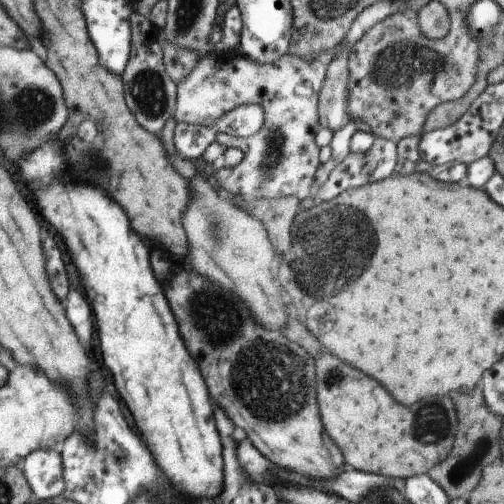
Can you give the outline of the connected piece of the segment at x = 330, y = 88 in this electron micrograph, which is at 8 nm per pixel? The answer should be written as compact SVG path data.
M337 49L334 52L332 65L328 67L328 77L320 91L320 124L331 132L343 129L350 120L346 104L349 52L349 49Z

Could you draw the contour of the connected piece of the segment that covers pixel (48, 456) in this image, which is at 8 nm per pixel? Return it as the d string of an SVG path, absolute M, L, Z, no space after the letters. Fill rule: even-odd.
M53 449L33 450L20 462L24 478L39 500L59 497L64 490L60 454Z

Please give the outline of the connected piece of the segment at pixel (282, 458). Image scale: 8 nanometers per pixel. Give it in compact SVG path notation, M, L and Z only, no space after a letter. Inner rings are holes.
M181 270L179 274L169 274L165 280L165 298L169 298L169 306L173 306L173 314L177 314L177 322L181 322L181 338L185 338L185 346L189 346L189 354L193 354L193 358L197 358L197 362L201 362L201 374L205 374L205 382L209 382L209 394L213 394L213 402L217 402L217 406L225 412L225 416L245 432L245 436L249 438L249 442L253 446L257 446L257 450L261 450L261 454L265 454L265 458L285 470L295 472L305 477L310 477L316 481L321 479L330 479L334 475L339 474L344 466L343 456L339 448L328 434L323 432L321 422L319 422L319 408L315 406L315 363L309 358L297 344L289 342L279 330L268 329L262 327L254 321L252 314L247 305L245 305L231 290L220 288L219 285L213 283L203 275L199 275L195 271L185 272Z

